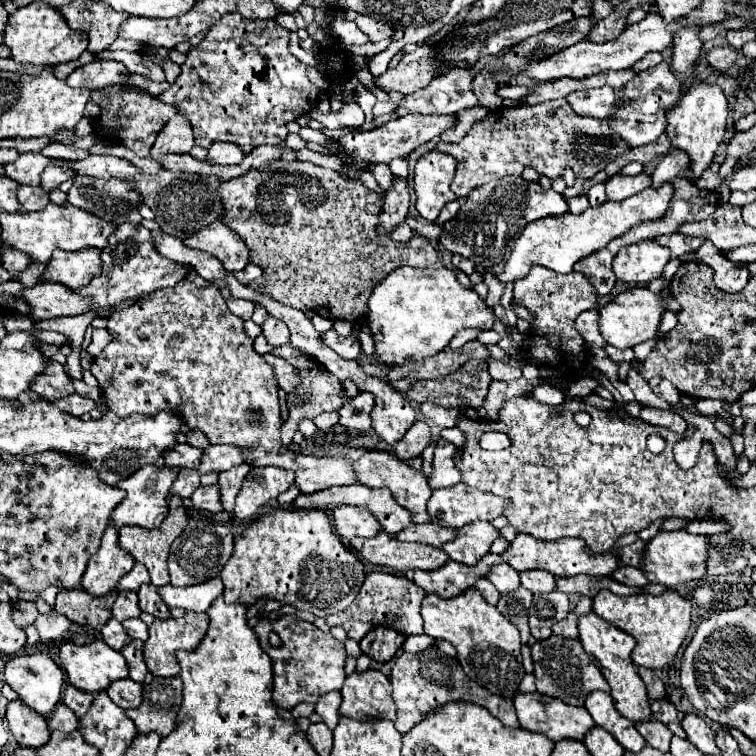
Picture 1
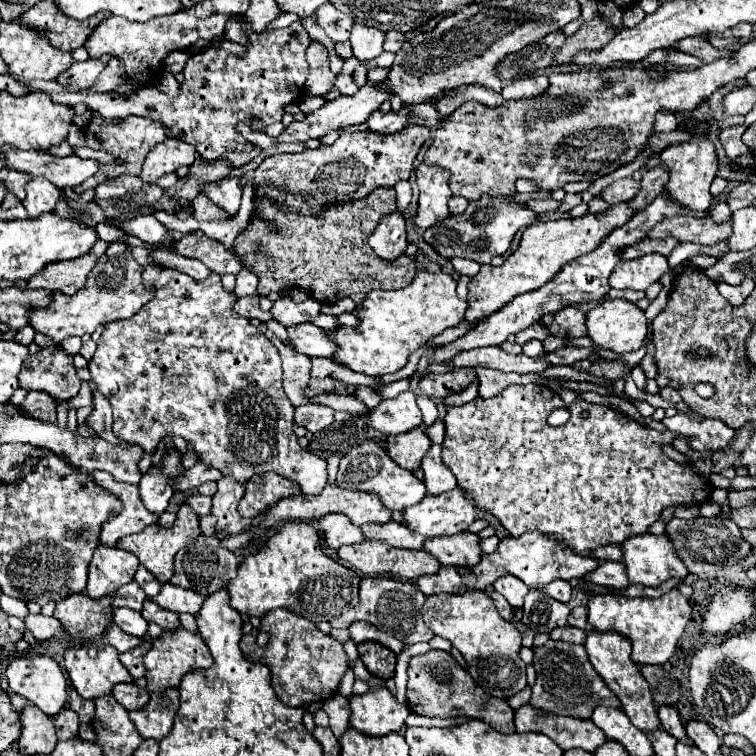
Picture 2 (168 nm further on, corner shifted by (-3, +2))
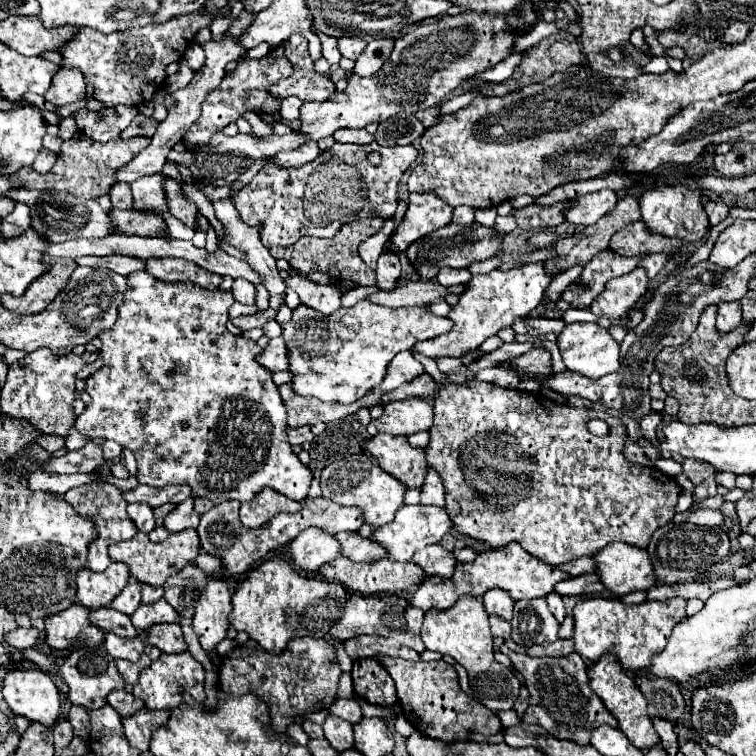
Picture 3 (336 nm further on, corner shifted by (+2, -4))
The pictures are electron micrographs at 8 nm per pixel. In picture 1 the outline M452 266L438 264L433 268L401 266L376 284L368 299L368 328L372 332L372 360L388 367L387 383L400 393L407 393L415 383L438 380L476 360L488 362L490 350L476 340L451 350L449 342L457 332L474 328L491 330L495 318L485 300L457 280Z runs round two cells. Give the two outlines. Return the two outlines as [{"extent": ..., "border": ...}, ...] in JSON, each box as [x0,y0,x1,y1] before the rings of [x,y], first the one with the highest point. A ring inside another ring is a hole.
[{"extent":[366,264,498,368],"border":[[[442,264],[424,269],[401,266],[376,284],[366,315],[374,342],[373,361],[388,368],[403,366],[406,361],[424,361],[447,348],[461,330],[491,330],[498,320],[493,310],[473,289],[462,286],[451,268]]]},{"extent":[386,339,490,393],"border":[[[476,339],[465,343],[459,350],[447,347],[424,361],[406,361],[403,366],[392,366],[388,368],[386,381],[400,393],[407,393],[415,383],[444,378],[469,361],[487,363],[490,357],[487,346]]]}]

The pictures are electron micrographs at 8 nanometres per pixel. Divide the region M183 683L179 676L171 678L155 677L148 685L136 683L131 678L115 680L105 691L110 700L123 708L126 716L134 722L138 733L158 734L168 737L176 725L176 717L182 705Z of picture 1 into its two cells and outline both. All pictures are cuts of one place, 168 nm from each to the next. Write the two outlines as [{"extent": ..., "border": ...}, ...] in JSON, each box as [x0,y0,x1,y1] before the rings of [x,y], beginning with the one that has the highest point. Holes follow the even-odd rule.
[{"extent":[125,676,182,737],"border":[[[179,676],[155,677],[150,684],[143,685],[142,705],[125,711],[138,733],[168,737],[176,725],[178,710],[182,705],[182,689]]]},{"extent":[105,678,143,711],"border":[[[131,678],[115,680],[105,691],[110,700],[124,711],[136,709],[142,705],[143,683],[136,683]]]}]

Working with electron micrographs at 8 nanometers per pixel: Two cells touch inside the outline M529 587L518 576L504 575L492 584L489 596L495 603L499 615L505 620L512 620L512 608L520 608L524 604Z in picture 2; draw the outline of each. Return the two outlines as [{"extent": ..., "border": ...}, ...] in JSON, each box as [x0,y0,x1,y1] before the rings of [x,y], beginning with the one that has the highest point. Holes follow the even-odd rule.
[{"extent":[492,575,529,608],"border":[[[504,575],[492,584],[492,589],[500,592],[512,608],[520,608],[524,604],[525,595],[529,593],[529,587],[518,576]]]},{"extent":[489,588,512,620],"border":[[[491,588],[489,589],[489,596],[495,603],[495,607],[497,608],[499,615],[505,620],[512,620],[512,606],[510,606],[507,600],[500,595],[500,592],[496,592]]]}]

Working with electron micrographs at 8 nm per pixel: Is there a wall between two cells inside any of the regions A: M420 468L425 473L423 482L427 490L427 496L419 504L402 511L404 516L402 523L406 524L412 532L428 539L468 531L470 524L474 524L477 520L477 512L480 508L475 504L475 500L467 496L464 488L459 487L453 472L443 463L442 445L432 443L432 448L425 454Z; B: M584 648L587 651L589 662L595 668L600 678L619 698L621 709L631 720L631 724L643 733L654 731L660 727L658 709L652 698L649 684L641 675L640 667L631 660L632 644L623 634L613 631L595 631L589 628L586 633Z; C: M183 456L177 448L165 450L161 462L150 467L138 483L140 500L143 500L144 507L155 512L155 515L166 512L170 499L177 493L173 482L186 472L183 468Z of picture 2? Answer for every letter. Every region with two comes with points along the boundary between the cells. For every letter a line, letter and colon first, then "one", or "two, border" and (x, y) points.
A: two, border (458, 485), (436, 495), (427, 494)
B: one
C: one

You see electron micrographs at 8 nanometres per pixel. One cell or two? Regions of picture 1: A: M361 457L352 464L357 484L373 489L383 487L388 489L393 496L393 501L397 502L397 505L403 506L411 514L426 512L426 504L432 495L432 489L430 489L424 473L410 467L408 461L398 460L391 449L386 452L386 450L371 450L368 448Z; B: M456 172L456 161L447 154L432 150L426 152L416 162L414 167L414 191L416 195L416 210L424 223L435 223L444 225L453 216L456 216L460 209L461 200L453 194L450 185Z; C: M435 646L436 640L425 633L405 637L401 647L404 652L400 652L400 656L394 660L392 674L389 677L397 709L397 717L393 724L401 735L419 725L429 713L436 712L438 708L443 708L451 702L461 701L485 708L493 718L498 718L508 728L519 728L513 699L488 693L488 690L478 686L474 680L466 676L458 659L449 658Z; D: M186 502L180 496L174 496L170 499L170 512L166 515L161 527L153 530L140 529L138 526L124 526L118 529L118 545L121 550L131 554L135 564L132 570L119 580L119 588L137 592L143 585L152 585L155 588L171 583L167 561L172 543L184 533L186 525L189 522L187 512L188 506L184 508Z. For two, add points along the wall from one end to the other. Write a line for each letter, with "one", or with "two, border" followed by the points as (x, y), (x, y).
A: one
B: two, border (459, 200), (449, 201), (439, 212), (435, 222)
C: two, border (435, 647), (427, 647), (415, 653), (404, 652)
D: two, border (135, 562), (141, 563), (147, 569), (151, 582)

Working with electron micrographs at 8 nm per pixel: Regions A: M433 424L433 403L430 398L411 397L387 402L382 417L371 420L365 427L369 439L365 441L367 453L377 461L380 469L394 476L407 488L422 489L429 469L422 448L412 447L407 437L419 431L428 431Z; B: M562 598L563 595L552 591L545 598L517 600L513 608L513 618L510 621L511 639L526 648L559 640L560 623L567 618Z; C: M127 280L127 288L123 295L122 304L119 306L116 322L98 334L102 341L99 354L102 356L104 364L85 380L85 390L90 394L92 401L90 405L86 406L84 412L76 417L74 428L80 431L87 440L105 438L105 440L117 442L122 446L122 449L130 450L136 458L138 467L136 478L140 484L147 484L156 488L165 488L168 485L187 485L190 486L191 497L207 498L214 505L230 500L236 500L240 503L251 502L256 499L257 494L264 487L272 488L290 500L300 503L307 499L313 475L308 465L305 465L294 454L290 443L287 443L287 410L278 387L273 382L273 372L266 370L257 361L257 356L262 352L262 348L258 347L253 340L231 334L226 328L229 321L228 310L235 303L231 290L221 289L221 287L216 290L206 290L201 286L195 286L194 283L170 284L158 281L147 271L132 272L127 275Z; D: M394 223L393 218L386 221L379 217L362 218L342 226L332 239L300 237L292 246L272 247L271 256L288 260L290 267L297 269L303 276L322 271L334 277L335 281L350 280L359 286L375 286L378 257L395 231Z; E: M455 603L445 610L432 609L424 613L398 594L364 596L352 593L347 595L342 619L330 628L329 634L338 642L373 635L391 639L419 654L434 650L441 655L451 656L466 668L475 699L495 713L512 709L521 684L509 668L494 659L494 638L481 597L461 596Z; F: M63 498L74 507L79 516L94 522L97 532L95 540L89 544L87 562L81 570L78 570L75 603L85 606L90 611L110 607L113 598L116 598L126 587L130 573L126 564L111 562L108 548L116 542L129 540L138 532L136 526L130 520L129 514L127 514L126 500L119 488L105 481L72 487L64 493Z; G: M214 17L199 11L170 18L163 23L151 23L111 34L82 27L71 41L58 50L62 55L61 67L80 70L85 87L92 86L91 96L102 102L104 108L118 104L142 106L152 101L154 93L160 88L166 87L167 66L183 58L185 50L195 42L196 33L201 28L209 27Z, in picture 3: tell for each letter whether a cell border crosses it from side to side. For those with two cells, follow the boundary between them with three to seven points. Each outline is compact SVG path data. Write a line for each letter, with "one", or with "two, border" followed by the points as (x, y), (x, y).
A: two, border (407, 436), (382, 431), (369, 437)
B: two, border (545, 598), (550, 613), (559, 623)
C: one
D: two, border (385, 221), (377, 232), (367, 237), (357, 247), (359, 257), (374, 271)
E: two, border (425, 613), (420, 626), (420, 637), (425, 649)
F: two, border (111, 563), (99, 571), (92, 571), (82, 567)
G: one

